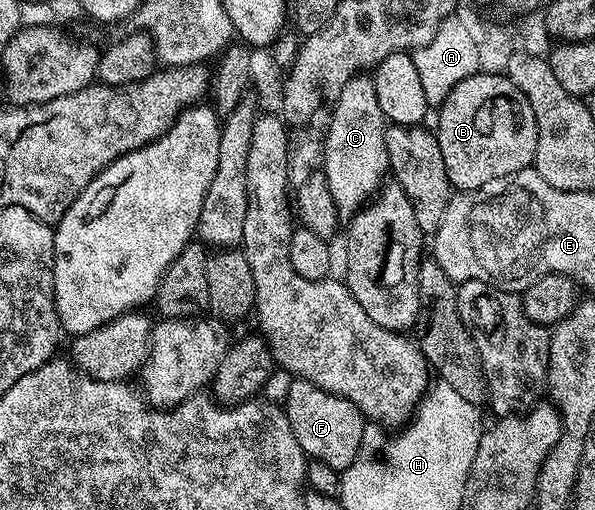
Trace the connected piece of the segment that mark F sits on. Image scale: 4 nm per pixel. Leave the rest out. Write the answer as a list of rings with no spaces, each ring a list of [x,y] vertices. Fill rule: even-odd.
[[[293,378],[285,390],[283,409],[290,422],[291,432],[306,459],[328,464],[338,472],[345,470],[359,456],[367,419],[351,400],[335,396],[302,378]]]

